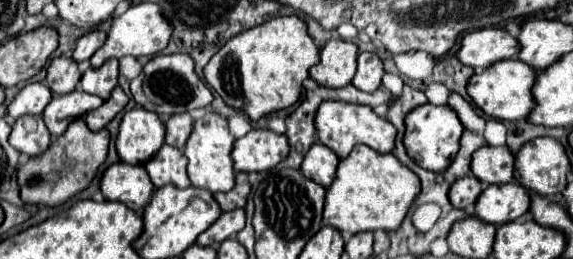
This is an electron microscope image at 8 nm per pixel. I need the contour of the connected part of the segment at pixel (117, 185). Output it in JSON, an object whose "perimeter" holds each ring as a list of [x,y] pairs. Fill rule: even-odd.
{"perimeter":[[[117,162],[103,172],[101,192],[107,200],[123,202],[125,206],[141,214],[149,204],[155,186],[143,166],[129,166],[125,162]]]}

